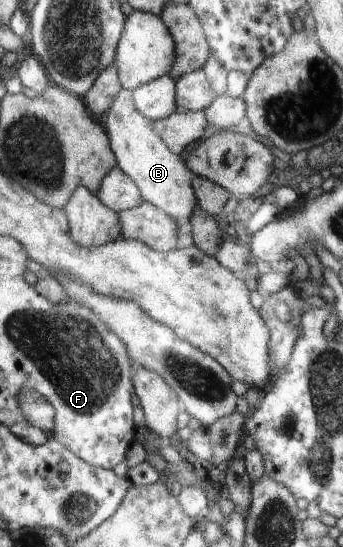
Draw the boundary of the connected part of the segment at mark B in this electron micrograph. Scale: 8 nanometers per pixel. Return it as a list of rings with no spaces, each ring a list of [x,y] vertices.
[[[121,89],[114,98],[106,120],[110,145],[117,160],[116,166],[132,180],[143,202],[152,204],[161,212],[172,216],[186,230],[197,200],[193,192],[192,172],[178,156],[170,152],[169,146],[161,140],[157,131],[153,130],[152,122],[137,112],[132,101],[133,92]]]

